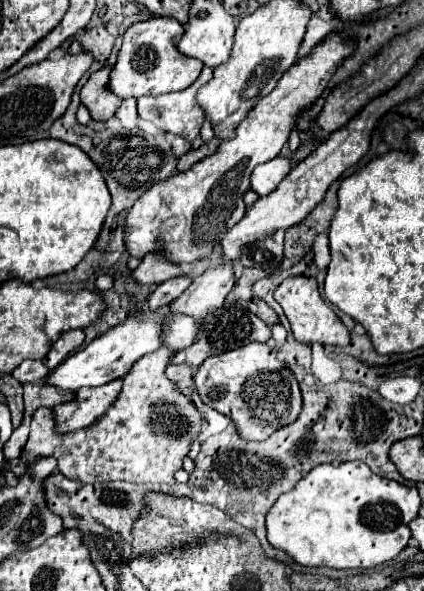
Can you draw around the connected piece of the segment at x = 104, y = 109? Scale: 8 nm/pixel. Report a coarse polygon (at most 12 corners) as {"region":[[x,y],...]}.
{"region":[[110,70],[90,74],[80,90],[94,120],[114,116],[120,96],[110,92]]}

